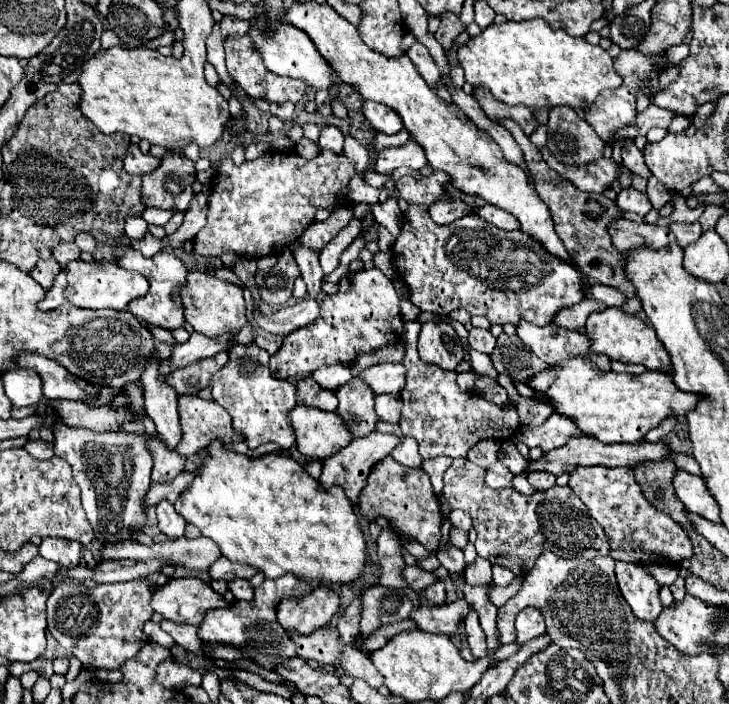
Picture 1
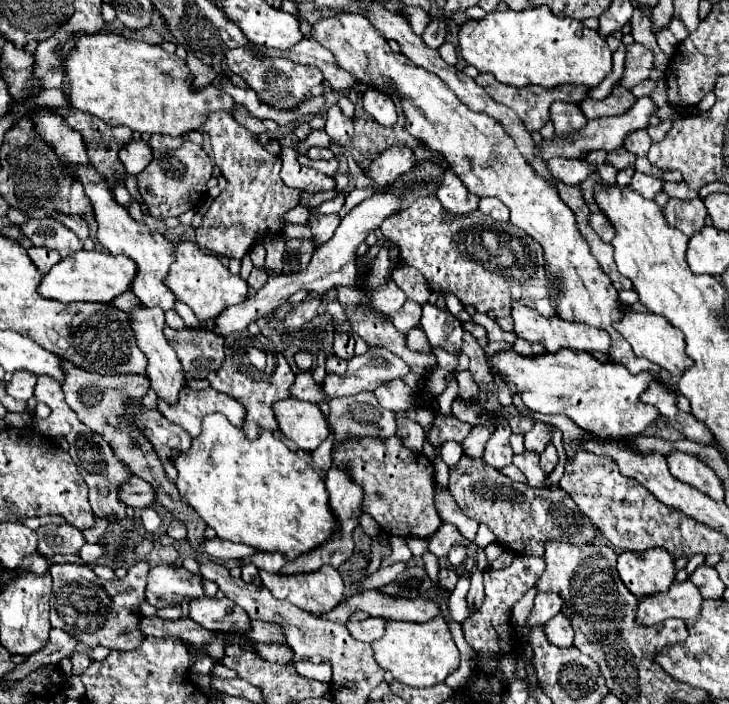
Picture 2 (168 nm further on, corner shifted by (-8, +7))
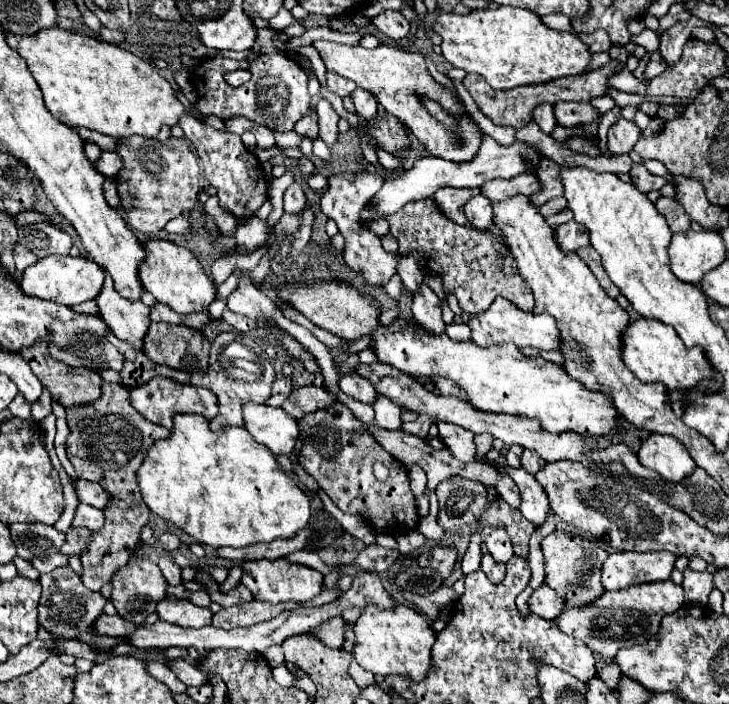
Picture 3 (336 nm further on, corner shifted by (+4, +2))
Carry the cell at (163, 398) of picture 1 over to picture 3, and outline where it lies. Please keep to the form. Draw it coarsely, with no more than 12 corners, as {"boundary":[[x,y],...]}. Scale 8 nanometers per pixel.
{"boundary":[[108,274],[96,304],[116,338],[144,348],[146,304],[124,300]]}

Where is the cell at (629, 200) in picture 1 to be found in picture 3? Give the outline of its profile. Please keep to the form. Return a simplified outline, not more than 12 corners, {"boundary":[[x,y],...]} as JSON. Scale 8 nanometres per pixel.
{"boundary":[[634,164],[628,174],[640,192],[660,190],[664,178]]}

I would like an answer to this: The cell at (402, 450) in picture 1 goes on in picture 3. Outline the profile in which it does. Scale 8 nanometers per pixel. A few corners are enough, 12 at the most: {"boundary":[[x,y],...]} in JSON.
{"boundary":[[380,396],[372,406],[376,424],[386,430],[401,428],[401,407]]}

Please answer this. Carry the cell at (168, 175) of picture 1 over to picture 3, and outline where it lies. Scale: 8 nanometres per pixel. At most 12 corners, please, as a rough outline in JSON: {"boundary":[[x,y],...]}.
{"boundary":[[184,138],[120,140],[126,222],[156,236],[194,208],[196,156]]}

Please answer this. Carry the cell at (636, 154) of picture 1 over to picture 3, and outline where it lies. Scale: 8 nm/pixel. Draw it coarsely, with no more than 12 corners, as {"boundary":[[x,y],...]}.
{"boundary":[[620,118],[608,132],[612,154],[630,154],[640,128]]}

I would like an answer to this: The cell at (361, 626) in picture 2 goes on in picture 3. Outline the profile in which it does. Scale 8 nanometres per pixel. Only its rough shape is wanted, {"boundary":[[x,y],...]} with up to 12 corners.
{"boundary":[[338,616],[312,634],[332,648],[342,648],[346,624]]}

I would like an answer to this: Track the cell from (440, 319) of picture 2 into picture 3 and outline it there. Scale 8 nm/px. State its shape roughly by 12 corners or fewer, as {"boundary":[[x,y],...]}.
{"boundary":[[424,284],[412,314],[426,332],[442,334],[438,296]]}

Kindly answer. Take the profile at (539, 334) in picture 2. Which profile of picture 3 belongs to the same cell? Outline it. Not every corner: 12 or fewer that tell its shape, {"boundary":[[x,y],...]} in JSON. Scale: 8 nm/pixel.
{"boundary":[[494,298],[472,316],[480,346],[560,350],[558,322]]}

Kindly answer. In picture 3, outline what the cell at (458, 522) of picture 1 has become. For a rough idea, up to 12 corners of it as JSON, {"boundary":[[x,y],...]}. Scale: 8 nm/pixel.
{"boundary":[[502,528],[492,530],[484,540],[496,562],[514,556],[510,538]]}

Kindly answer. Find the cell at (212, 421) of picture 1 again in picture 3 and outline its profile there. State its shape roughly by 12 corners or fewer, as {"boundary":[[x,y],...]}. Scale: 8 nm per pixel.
{"boundary":[[156,376],[132,388],[146,420],[172,430],[176,414],[212,420],[218,400],[208,388]]}

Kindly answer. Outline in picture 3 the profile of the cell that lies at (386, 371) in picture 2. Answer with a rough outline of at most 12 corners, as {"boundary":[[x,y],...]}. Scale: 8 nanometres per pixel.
{"boundary":[[328,388],[294,390],[282,408],[294,418],[328,408],[336,394]]}

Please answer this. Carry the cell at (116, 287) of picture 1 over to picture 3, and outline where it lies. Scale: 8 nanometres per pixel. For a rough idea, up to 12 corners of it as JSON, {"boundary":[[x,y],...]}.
{"boundary":[[48,256],[20,280],[28,296],[76,306],[94,300],[104,268]]}

